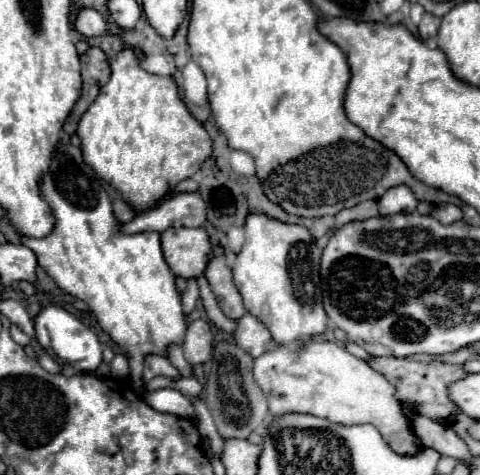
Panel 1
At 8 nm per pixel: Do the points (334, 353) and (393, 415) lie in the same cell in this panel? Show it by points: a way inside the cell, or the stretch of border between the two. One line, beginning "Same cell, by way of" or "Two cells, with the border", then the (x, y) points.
Same cell, by way of (353, 393)

